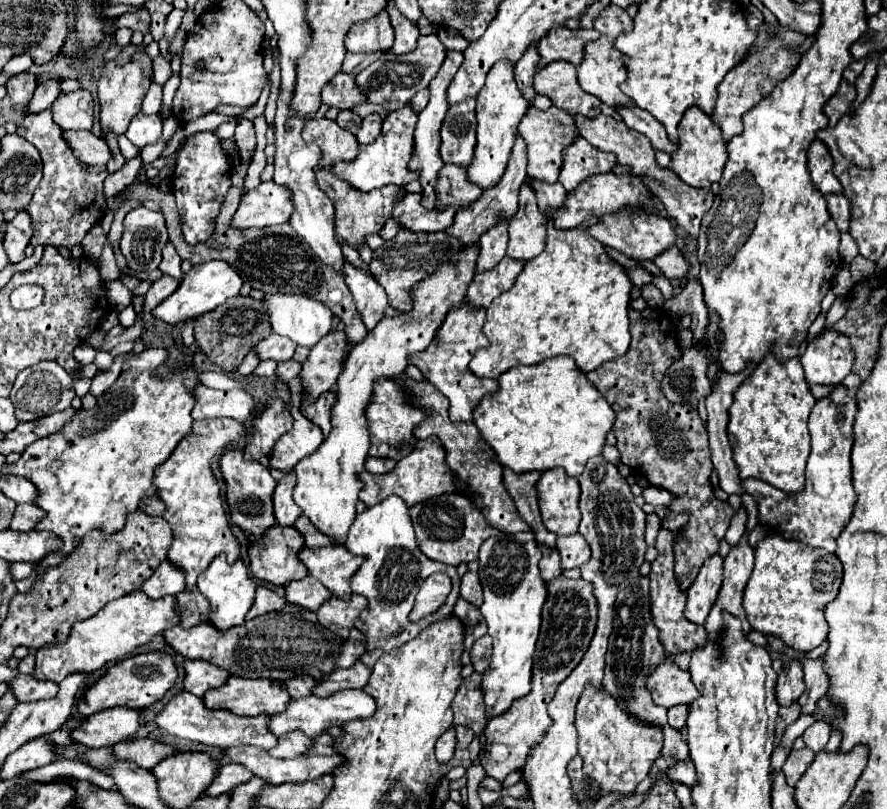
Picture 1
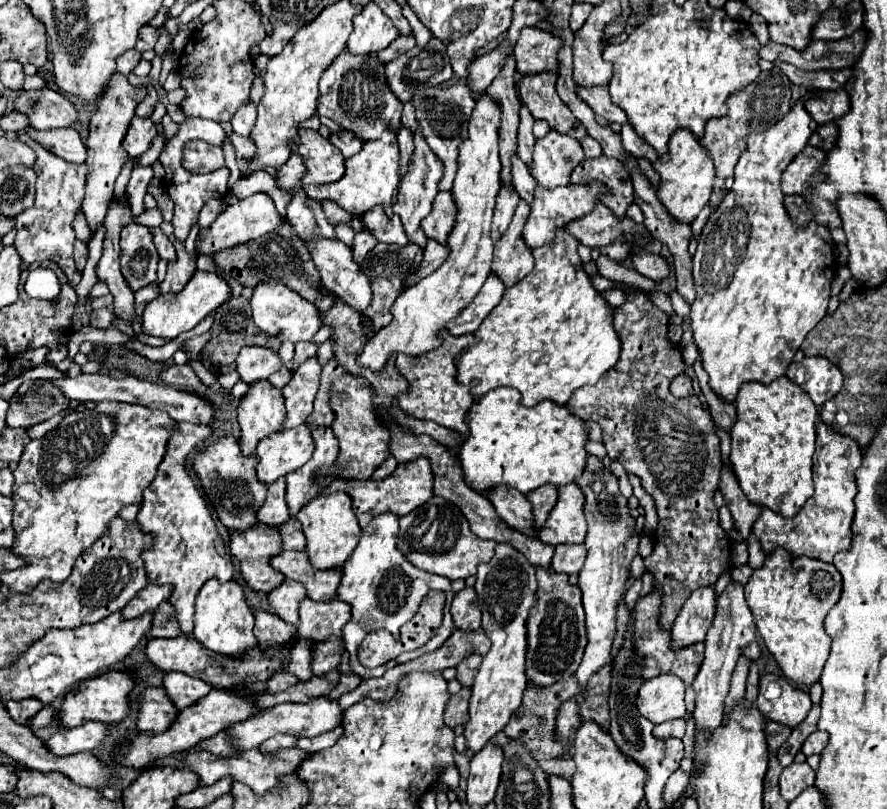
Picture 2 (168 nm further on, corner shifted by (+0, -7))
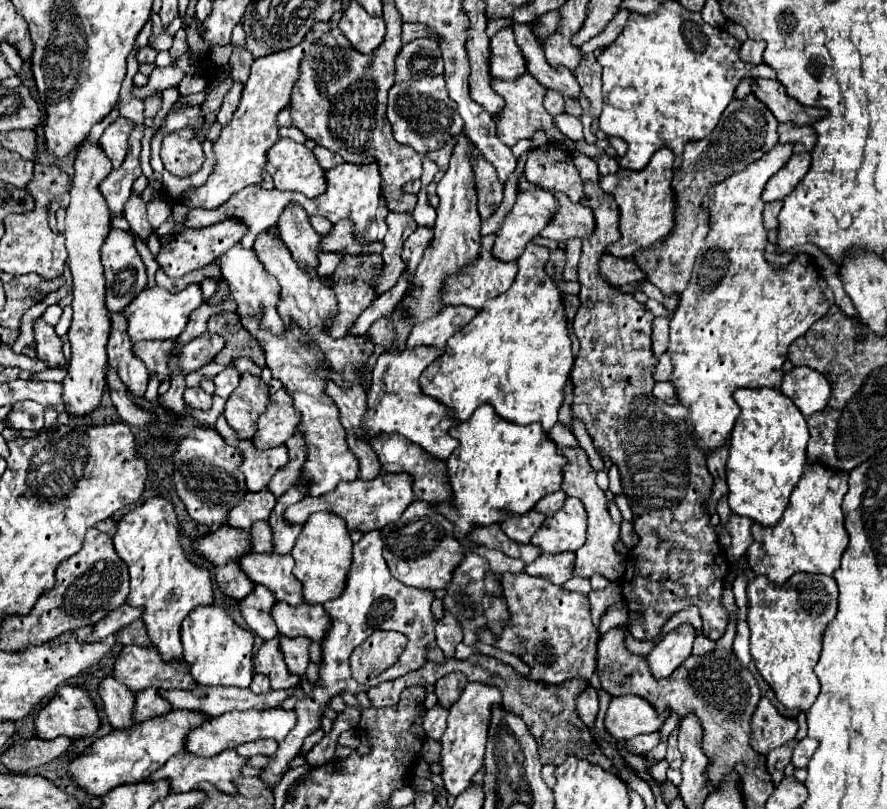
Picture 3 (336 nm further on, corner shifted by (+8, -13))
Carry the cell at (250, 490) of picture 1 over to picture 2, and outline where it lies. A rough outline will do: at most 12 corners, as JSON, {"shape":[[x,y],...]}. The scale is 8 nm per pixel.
{"shape":[[234,436],[192,468],[228,530],[248,530],[266,498],[256,456]]}

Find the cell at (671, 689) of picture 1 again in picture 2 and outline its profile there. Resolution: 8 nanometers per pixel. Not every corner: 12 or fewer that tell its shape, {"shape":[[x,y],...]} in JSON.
{"shape":[[644,682],[636,708],[654,724],[684,718],[684,682]]}

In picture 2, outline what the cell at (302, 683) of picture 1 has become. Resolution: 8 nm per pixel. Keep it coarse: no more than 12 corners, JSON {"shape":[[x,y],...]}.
{"shape":[[276,670],[268,678],[268,692],[282,692],[298,682],[292,672]]}

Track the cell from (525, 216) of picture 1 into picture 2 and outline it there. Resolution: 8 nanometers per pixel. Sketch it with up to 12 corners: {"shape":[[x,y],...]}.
{"shape":[[520,200],[494,244],[492,274],[508,288],[530,274],[532,250],[520,236],[530,206]]}

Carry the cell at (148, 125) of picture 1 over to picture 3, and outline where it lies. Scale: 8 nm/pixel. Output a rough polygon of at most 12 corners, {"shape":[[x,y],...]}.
{"shape":[[120,116],[100,136],[114,168],[128,154],[134,124]]}

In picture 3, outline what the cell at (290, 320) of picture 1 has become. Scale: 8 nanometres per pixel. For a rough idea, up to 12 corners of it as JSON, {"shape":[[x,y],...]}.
{"shape":[[252,250],[220,256],[238,314],[258,316],[274,336],[286,328],[278,282]]}

